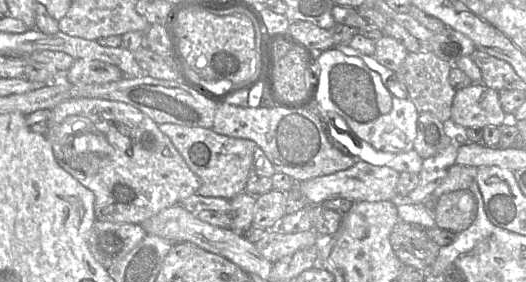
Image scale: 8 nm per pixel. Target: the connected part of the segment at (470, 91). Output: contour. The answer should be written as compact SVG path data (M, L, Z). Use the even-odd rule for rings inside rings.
M472 83L471 85L456 90L451 109L451 120L459 127L485 127L487 125L501 126L508 119L503 110L499 92L483 83Z

